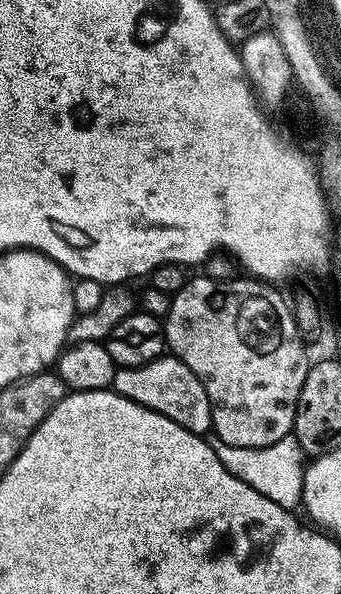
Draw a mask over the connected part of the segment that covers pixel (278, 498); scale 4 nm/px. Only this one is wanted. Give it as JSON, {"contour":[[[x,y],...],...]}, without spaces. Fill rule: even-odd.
{"contour":[[[213,430],[205,437],[220,462],[227,467],[229,473],[236,475],[236,478],[247,482],[281,508],[292,510],[301,503],[306,455],[292,434],[281,439],[280,442],[273,443],[272,446],[262,448],[229,446]]]}

